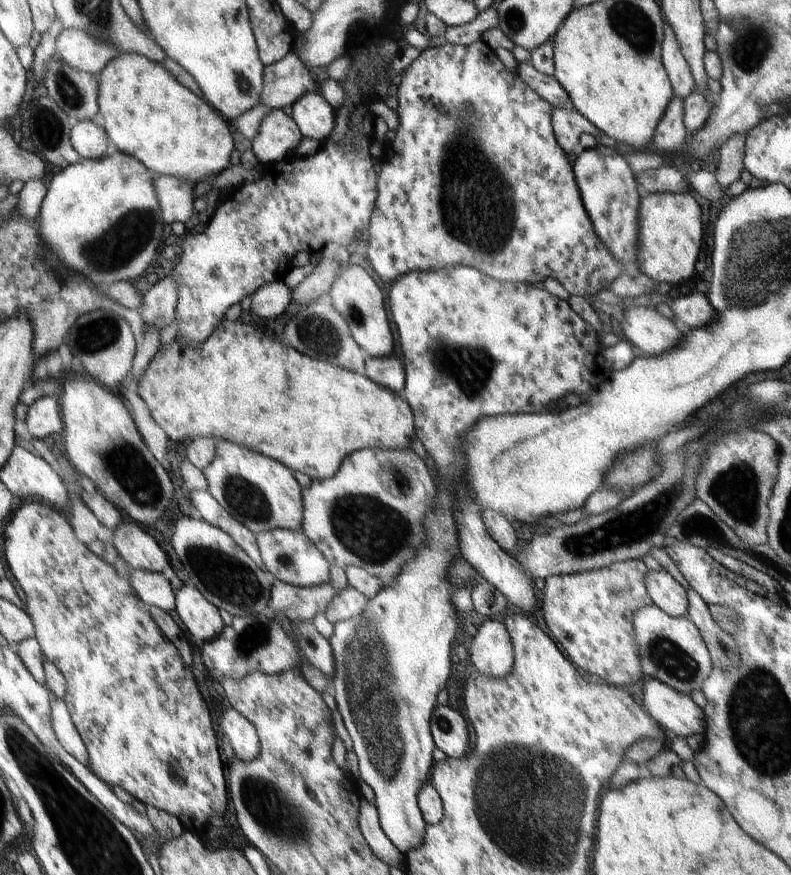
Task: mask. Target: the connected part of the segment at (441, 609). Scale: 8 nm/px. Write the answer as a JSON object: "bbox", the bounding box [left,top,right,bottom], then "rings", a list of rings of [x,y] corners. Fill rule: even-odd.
{"bbox":[329,484,462,856],"rings":[[[441,484],[441,488],[437,490],[437,510],[431,513],[427,522],[424,524],[425,537],[427,540],[424,542],[424,546],[421,550],[418,550],[416,557],[409,561],[394,579],[394,582],[388,587],[381,588],[380,592],[369,599],[367,610],[358,617],[349,619],[348,621],[338,622],[333,626],[334,633],[332,638],[329,639],[330,645],[332,646],[332,651],[335,659],[335,676],[332,678],[334,680],[334,697],[336,703],[338,703],[338,710],[344,719],[344,725],[346,730],[350,733],[350,738],[352,739],[352,749],[358,757],[358,765],[360,765],[360,778],[364,781],[372,790],[374,791],[374,803],[377,809],[377,814],[379,817],[379,824],[382,828],[386,837],[390,840],[393,846],[405,856],[408,850],[419,848],[425,838],[425,829],[427,823],[424,821],[423,815],[421,814],[420,808],[417,804],[417,795],[422,786],[425,786],[430,782],[431,769],[435,764],[433,758],[435,746],[432,734],[430,722],[432,719],[432,714],[434,713],[434,708],[438,705],[437,697],[438,694],[446,688],[446,683],[448,678],[450,678],[451,671],[451,644],[456,639],[458,630],[462,628],[460,620],[457,619],[457,610],[451,601],[456,588],[448,581],[447,569],[451,565],[451,560],[453,555],[451,554],[451,548],[457,546],[457,531],[455,528],[455,523],[452,517],[453,503],[451,502],[450,496],[448,496],[445,487]]]}

